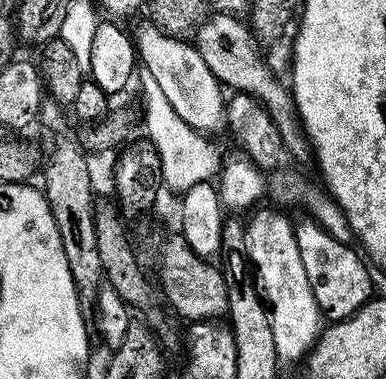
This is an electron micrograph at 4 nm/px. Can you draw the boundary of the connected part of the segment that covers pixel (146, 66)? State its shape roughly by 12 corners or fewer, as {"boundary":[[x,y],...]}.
{"boundary":[[146,20],[140,65],[180,119],[205,136],[226,95],[196,45]]}

